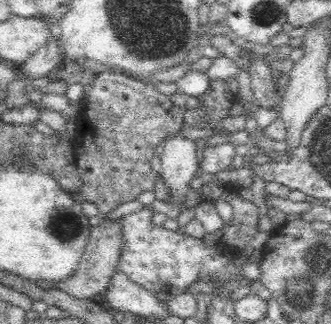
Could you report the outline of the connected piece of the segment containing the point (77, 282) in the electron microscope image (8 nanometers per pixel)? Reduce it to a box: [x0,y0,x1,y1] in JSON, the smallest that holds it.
[55,220,124,299]

